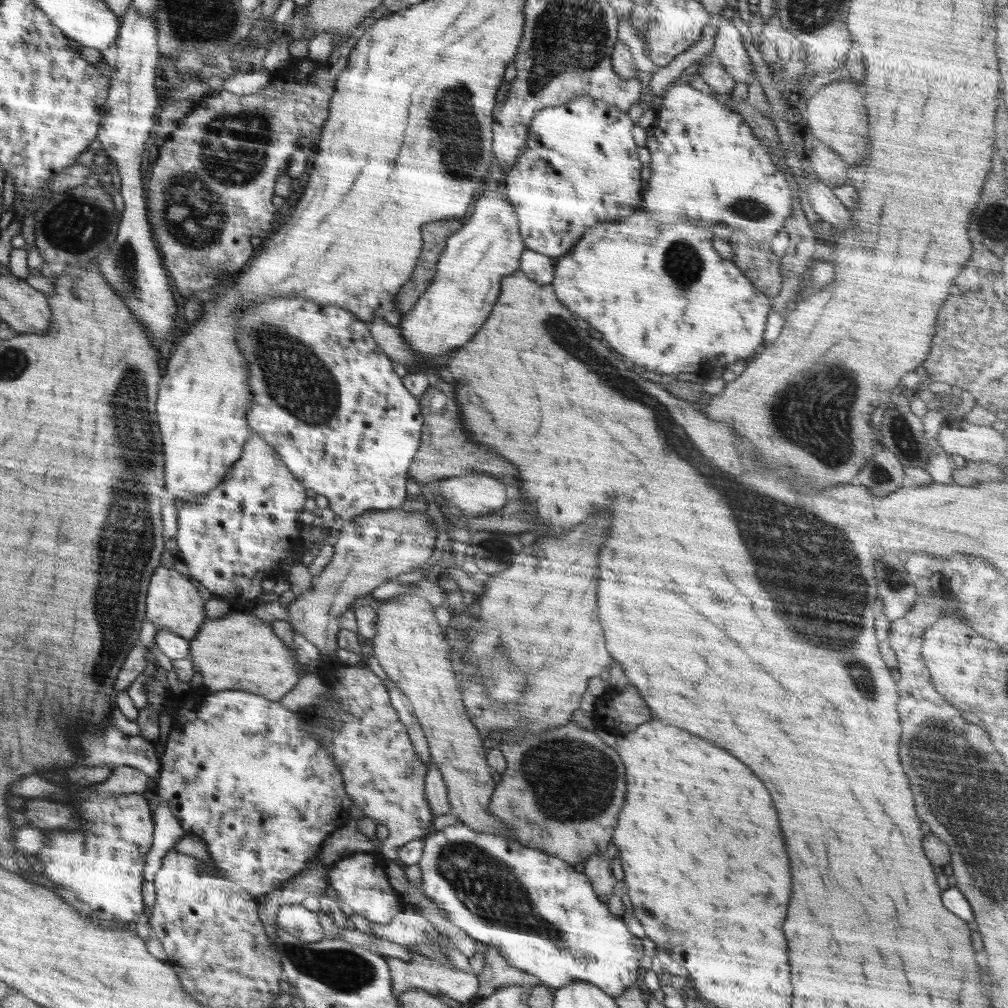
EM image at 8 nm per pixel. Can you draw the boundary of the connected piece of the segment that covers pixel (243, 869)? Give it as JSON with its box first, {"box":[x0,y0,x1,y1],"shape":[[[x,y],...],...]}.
{"box":[152,690,351,899],"shape":[[[234,690],[234,692],[204,692],[204,696],[200,696],[200,700],[195,702],[183,700],[179,706],[177,719],[172,724],[165,752],[160,759],[161,770],[154,785],[152,798],[166,800],[174,817],[180,821],[180,826],[184,829],[185,834],[196,835],[205,840],[208,853],[214,860],[216,869],[220,873],[224,873],[226,878],[236,880],[237,884],[255,899],[264,896],[264,894],[270,894],[270,892],[280,892],[288,880],[308,868],[312,858],[316,860],[323,850],[324,840],[336,829],[342,828],[348,821],[351,800],[344,788],[342,773],[336,767],[334,759],[328,754],[328,750],[314,736],[310,736],[304,730],[300,716],[296,712],[281,706],[279,701],[270,702],[264,696]]]}

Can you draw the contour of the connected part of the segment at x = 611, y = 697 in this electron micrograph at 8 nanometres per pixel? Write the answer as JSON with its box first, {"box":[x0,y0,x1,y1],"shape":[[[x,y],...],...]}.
{"box":[591,685,653,736],"shape":[[[628,685],[599,695],[591,723],[595,724],[597,730],[620,736],[632,732],[636,726],[653,718],[653,713],[638,689],[634,685]]]}

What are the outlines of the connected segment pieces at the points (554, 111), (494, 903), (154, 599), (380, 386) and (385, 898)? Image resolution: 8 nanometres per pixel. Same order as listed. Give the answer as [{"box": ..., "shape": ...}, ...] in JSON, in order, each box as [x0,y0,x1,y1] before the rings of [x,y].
[{"box":[506,96,642,260],"shape":[[[582,96],[563,106],[544,108],[534,117],[528,128],[526,148],[506,174],[506,196],[516,212],[525,248],[556,260],[566,254],[588,228],[634,212],[642,198],[642,166],[632,136],[635,123],[628,113],[604,100]]]},{"box":[417,823,644,997],"shape":[[[455,823],[445,826],[441,831],[435,830],[434,834],[427,835],[424,838],[424,849],[417,865],[421,870],[420,891],[434,904],[437,904],[447,920],[464,930],[468,936],[478,941],[481,946],[492,945],[496,947],[508,961],[508,964],[536,976],[542,984],[548,987],[551,986],[557,989],[574,981],[584,981],[585,983],[595,984],[610,996],[617,997],[625,990],[628,990],[630,986],[635,986],[640,975],[643,974],[643,970],[640,968],[640,958],[644,956],[642,939],[632,935],[624,924],[623,917],[612,914],[607,905],[598,899],[599,894],[592,888],[588,876],[577,872],[574,866],[564,862],[557,856],[521,846],[517,841],[510,842],[502,836],[476,832],[476,830],[466,826],[465,823]]]},{"box":[147,566,208,641],"shape":[[[158,566],[158,570],[155,570],[155,575],[152,576],[147,599],[147,617],[154,623],[157,630],[166,629],[182,639],[192,641],[200,630],[200,626],[208,620],[204,606],[205,601],[190,583],[190,577],[178,572],[177,568],[168,569]]]},{"box":[236,295,424,521],"shape":[[[290,295],[288,297],[276,297],[266,300],[264,304],[246,310],[240,316],[240,326],[236,328],[236,342],[238,350],[242,352],[242,358],[248,366],[248,384],[252,388],[252,404],[246,411],[246,420],[253,434],[258,435],[267,442],[280,455],[282,462],[290,469],[290,472],[305,488],[311,488],[316,494],[322,494],[328,498],[328,507],[334,514],[339,515],[344,521],[350,521],[368,511],[387,511],[403,507],[406,500],[406,480],[408,470],[416,456],[420,446],[420,436],[423,433],[424,417],[420,411],[419,399],[408,392],[400,377],[392,366],[392,359],[384,354],[372,338],[369,325],[344,307],[334,304],[322,304],[310,299]]]},{"box":[328,852,400,924],"shape":[[[360,852],[351,854],[342,862],[332,865],[328,869],[328,887],[336,892],[342,901],[349,904],[354,912],[376,924],[388,924],[400,910],[398,906],[399,895],[390,886],[385,871],[383,859],[373,852]]]}]

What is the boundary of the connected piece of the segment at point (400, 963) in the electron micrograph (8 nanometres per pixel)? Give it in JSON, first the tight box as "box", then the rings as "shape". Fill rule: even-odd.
{"box":[386,955,482,1003],"shape":[[[418,955],[412,961],[387,957],[386,962],[391,972],[391,991],[394,991],[398,996],[408,991],[408,989],[419,988],[428,991],[432,995],[440,993],[458,1002],[471,1003],[482,992],[478,979],[479,976],[473,972],[469,973],[460,970],[458,967],[454,967],[454,965],[442,965],[440,962],[436,962],[429,957]]]}

